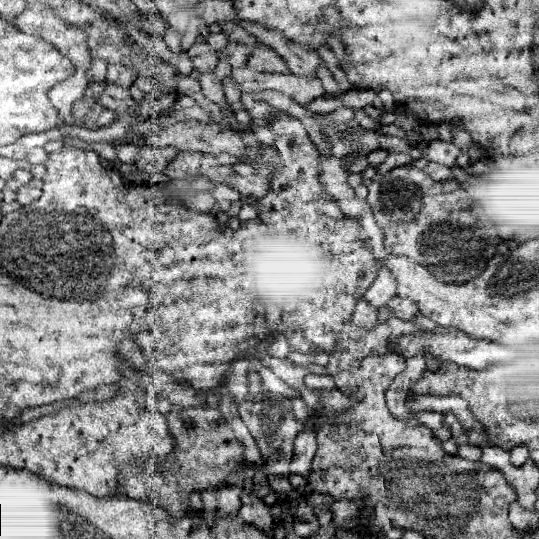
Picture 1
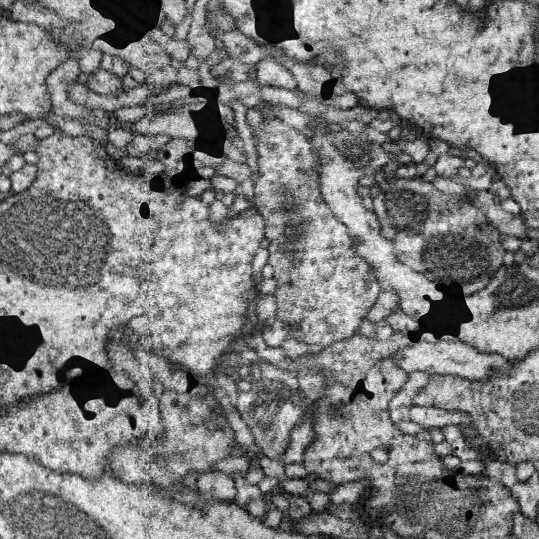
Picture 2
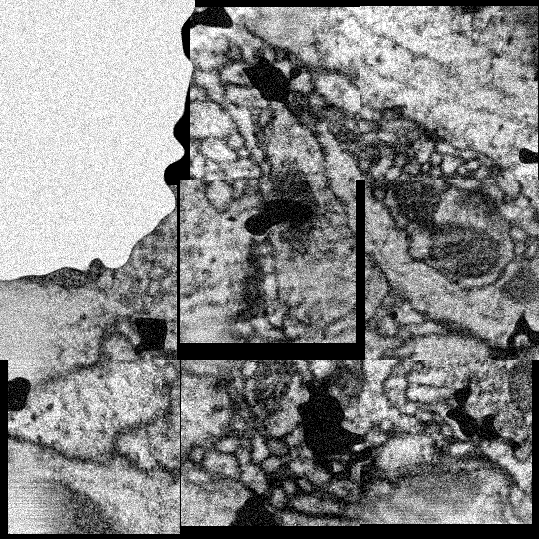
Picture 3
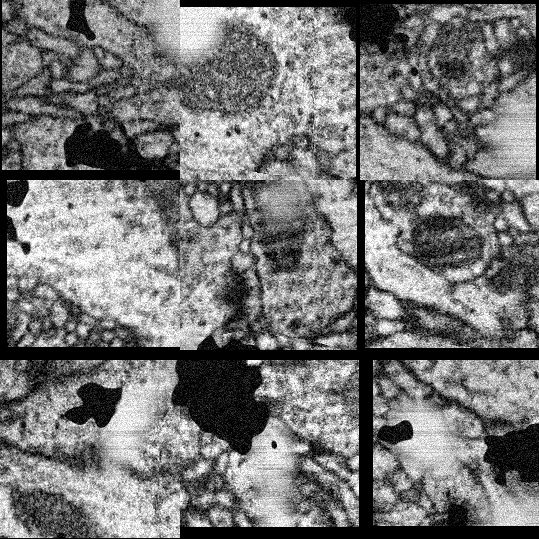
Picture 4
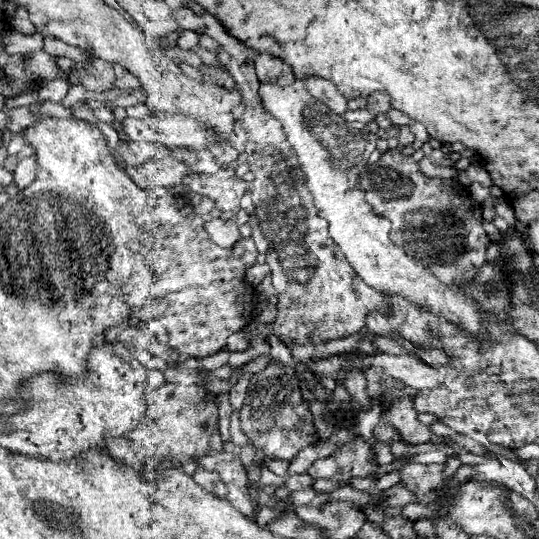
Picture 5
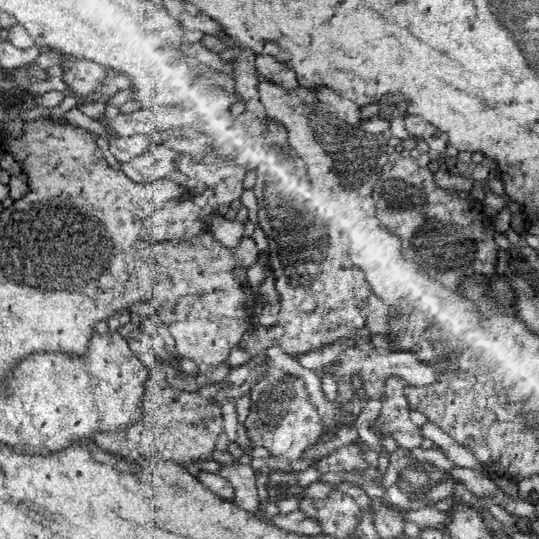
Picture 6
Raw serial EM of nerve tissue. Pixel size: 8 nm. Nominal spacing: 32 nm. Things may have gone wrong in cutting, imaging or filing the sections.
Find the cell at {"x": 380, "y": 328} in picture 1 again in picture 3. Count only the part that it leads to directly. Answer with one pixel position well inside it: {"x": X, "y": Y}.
{"x": 350, "y": 338}

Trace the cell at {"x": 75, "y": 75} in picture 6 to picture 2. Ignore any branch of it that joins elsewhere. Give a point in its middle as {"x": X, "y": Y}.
{"x": 104, "y": 83}

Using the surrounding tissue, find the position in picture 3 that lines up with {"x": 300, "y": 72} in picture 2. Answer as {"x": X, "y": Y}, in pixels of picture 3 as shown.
{"x": 314, "y": 73}

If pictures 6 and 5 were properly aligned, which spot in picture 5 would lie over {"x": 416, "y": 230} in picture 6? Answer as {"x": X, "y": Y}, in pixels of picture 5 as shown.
{"x": 405, "y": 215}

